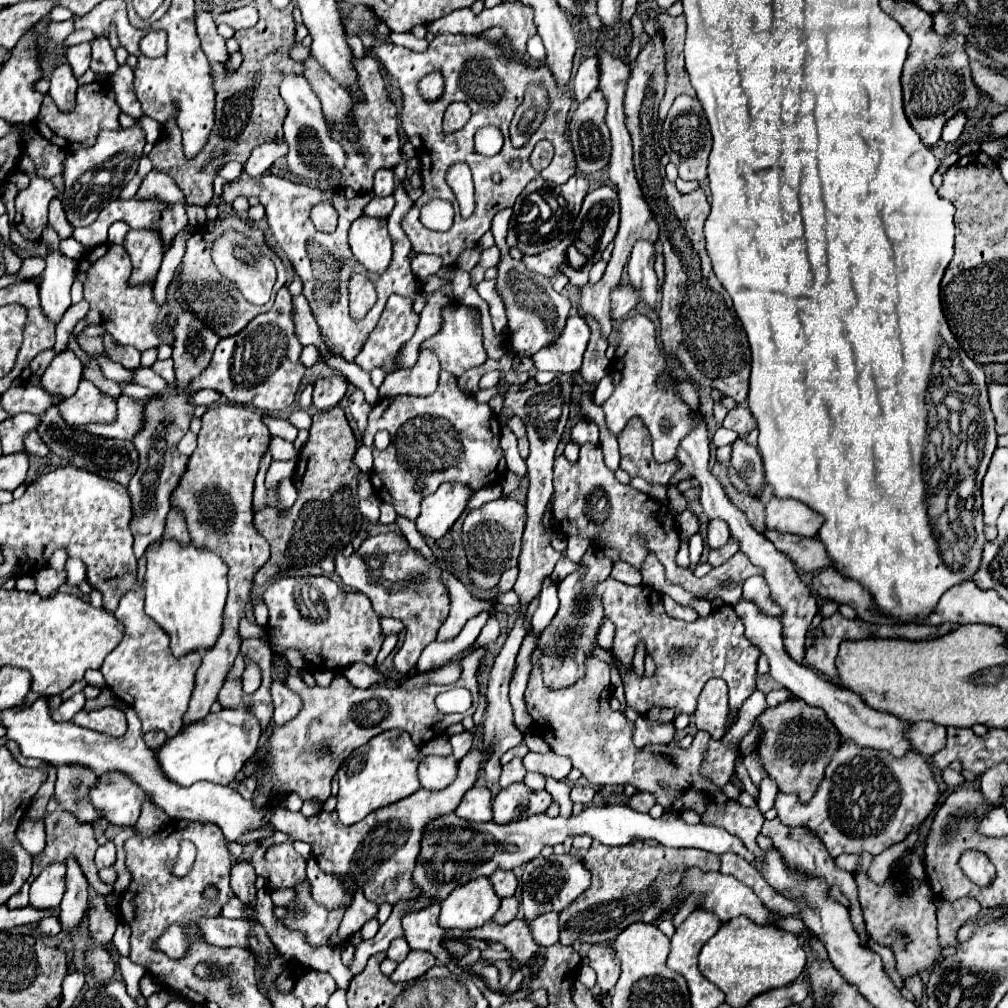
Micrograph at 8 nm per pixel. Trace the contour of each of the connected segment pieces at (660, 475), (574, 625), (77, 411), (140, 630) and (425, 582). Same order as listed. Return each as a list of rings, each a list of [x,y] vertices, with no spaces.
[[[632,418],[628,420],[626,428],[620,432],[618,436],[618,444],[620,444],[620,468],[626,470],[630,474],[630,478],[644,478],[650,484],[670,484],[672,476],[680,470],[680,462],[678,460],[670,460],[670,462],[656,462],[652,456],[652,442],[650,442],[650,432],[644,426],[644,422],[640,418]]]
[[[590,544],[586,556],[582,558],[582,564],[586,566],[586,570],[574,572],[558,584],[560,608],[558,608],[554,620],[550,622],[550,626],[540,634],[540,648],[544,652],[540,658],[542,676],[550,688],[570,686],[584,674],[584,656],[592,654],[592,644],[594,644],[600,620],[604,618],[600,600],[594,594],[594,584],[602,582],[610,576],[613,562],[604,556],[602,551]]]
[[[82,380],[76,394],[66,398],[60,406],[60,414],[66,422],[70,424],[112,424],[116,420],[116,398],[106,396],[104,392],[100,392],[90,380]]]
[[[144,590],[128,592],[114,614],[124,622],[124,640],[108,654],[100,672],[106,678],[110,690],[130,704],[142,720],[142,732],[164,730],[166,736],[174,736],[182,728],[182,718],[196,684],[196,670],[202,662],[202,654],[191,652],[175,658],[168,648],[168,634],[144,612]]]
[[[396,532],[366,538],[360,550],[350,558],[344,558],[342,554],[336,556],[336,574],[346,586],[366,594],[378,616],[388,616],[404,622],[406,636],[392,658],[394,670],[400,674],[408,674],[416,666],[422,650],[436,640],[438,628],[448,618],[450,594],[442,580],[442,572],[444,566],[440,562],[434,564],[426,560],[408,544],[402,534]]]

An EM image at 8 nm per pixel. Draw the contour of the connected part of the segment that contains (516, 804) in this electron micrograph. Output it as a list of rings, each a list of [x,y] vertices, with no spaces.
[[[516,782],[496,794],[492,812],[498,824],[508,824],[536,812],[546,812],[550,802],[552,796],[546,790],[530,790],[524,782]]]

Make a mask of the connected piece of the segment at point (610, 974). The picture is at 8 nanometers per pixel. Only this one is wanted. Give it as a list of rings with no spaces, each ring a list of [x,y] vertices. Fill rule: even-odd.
[[[596,944],[590,948],[586,964],[590,968],[594,968],[596,976],[598,976],[598,990],[602,992],[602,996],[608,996],[608,992],[614,988],[614,984],[618,982],[618,974],[620,974],[620,964],[614,958],[614,952],[610,946],[606,944]]]

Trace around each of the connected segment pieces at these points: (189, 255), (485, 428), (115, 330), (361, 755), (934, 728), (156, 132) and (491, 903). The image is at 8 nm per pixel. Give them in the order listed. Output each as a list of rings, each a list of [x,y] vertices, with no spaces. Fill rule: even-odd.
[[[228,216],[224,220],[216,222],[214,230],[196,230],[194,236],[188,240],[186,246],[186,254],[182,258],[182,276],[180,276],[180,284],[184,284],[184,300],[188,304],[188,308],[192,308],[192,312],[200,312],[200,316],[204,316],[204,320],[208,320],[208,324],[212,324],[212,328],[216,328],[220,332],[220,336],[230,336],[240,332],[254,316],[268,312],[272,302],[264,304],[264,306],[254,306],[248,300],[244,300],[244,296],[228,282],[228,284],[220,284],[220,274],[212,262],[210,250],[216,238],[222,236],[222,230],[238,230],[242,234],[246,234],[248,238],[254,238],[256,246],[266,254],[272,256],[274,252],[266,246],[266,242],[262,242],[262,230],[254,230],[250,228],[246,222],[242,222],[238,216]]]
[[[442,372],[438,390],[426,398],[394,396],[380,400],[370,412],[362,444],[368,446],[374,456],[372,484],[380,500],[390,502],[398,514],[416,520],[420,500],[426,494],[432,494],[442,482],[468,484],[472,490],[500,482],[508,468],[498,440],[500,422],[490,406],[464,394],[458,388],[456,378]],[[378,430],[390,432],[390,446],[386,450],[374,446],[374,434]],[[416,482],[424,484],[422,492],[414,490]]]
[[[100,244],[92,248],[86,258],[78,264],[78,280],[84,284],[84,300],[90,302],[90,312],[86,314],[86,322],[90,326],[104,326],[118,344],[130,344],[138,350],[158,348],[160,342],[172,346],[172,336],[166,330],[162,340],[152,332],[152,324],[166,320],[166,304],[158,308],[152,300],[152,286],[130,286],[128,276],[132,272],[130,256],[124,248],[112,248],[110,244]]]
[[[386,730],[374,736],[368,744],[354,750],[338,770],[338,806],[336,812],[340,822],[350,826],[366,818],[372,810],[398,802],[420,788],[416,766],[420,762],[420,748],[410,740],[404,730]]]
[[[916,722],[908,730],[908,738],[912,740],[912,748],[922,756],[932,756],[944,746],[946,728],[932,722]]]
[[[140,118],[138,120],[138,124],[140,124],[140,128],[144,130],[144,136],[146,136],[146,142],[156,142],[158,138],[160,138],[160,132],[162,132],[162,128],[156,124],[156,120],[150,120],[150,118]]]
[[[482,876],[456,888],[442,902],[438,924],[444,930],[448,928],[472,930],[492,920],[498,906],[500,906],[500,898],[496,896],[490,878]]]

